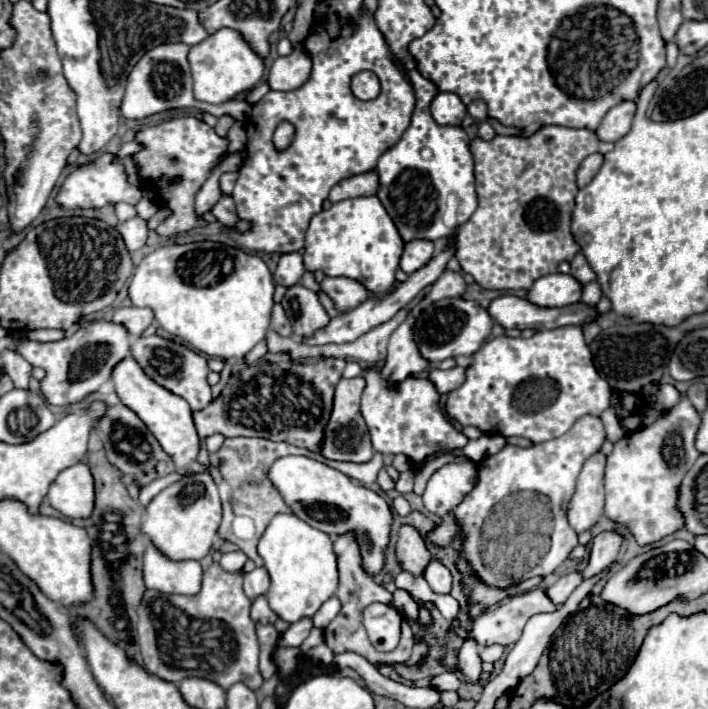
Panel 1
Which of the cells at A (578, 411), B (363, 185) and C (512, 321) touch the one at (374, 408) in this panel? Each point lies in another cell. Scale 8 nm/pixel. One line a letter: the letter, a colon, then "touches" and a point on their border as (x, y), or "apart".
A: touches (446, 413)
B: apart
C: apart

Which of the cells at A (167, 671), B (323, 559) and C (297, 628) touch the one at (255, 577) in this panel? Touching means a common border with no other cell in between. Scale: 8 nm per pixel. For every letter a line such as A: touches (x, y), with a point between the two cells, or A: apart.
A: touches (243, 588)
B: touches (269, 577)
C: apart

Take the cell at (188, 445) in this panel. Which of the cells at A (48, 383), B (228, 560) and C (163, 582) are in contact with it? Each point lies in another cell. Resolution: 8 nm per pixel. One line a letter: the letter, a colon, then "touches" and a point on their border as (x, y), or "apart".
A: touches (115, 366)
B: apart
C: apart

